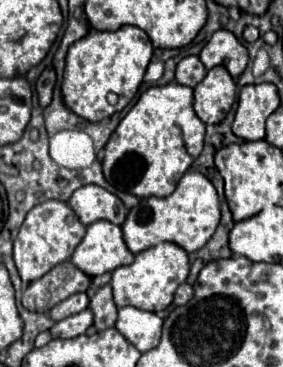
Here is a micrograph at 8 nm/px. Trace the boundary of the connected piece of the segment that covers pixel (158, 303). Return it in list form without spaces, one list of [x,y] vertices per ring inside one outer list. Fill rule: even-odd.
[[[162,242],[154,248],[148,248],[136,256],[136,260],[128,266],[120,266],[112,272],[112,288],[114,288],[114,304],[134,306],[148,312],[160,312],[172,304],[176,288],[188,278],[188,254],[184,248],[172,242]]]

